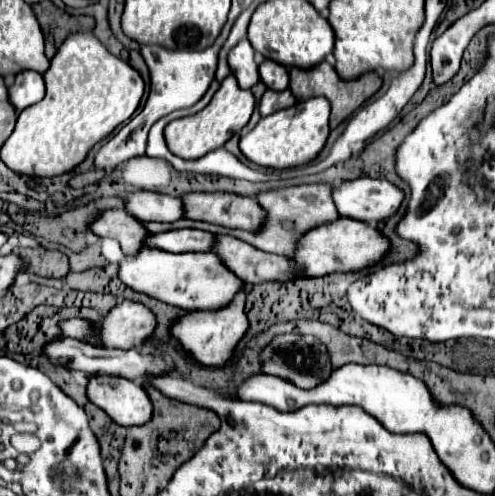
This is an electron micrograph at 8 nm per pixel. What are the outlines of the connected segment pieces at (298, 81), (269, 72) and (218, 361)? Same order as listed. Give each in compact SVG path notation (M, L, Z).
M322 61L320 65L312 67L312 69L300 69L300 67L292 67L290 69L290 91L294 93L294 97L298 101L306 101L310 97L326 97L332 105L332 117L330 117L330 127L334 129L336 125L340 125L350 113L354 113L368 97L372 97L382 85L382 77L378 73L364 73L358 79L352 81L344 81L338 77L338 73L334 71L332 65L328 65L326 61Z
M266 59L260 65L260 79L266 83L268 89L282 91L288 87L288 69L284 65L278 65L276 61Z
M238 293L226 307L214 311L190 311L182 317L174 327L172 335L180 345L202 365L206 367L222 367L230 357L238 341L248 329L248 319L244 315L244 297L246 293Z

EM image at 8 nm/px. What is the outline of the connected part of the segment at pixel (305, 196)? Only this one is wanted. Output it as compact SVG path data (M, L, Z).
M298 185L298 187L270 189L270 191L262 191L262 193L254 195L260 199L260 209L266 213L266 219L258 231L226 229L226 227L218 227L218 225L198 225L198 229L210 231L214 235L226 233L226 235L238 237L260 251L278 253L278 255L292 255L294 243L300 235L304 235L308 229L312 229L320 223L328 223L332 219L338 219L338 213L336 213L332 197L330 197L330 189L332 189L332 185Z

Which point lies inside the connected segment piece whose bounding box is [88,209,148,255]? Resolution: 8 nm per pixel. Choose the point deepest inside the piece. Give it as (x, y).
(115, 223)

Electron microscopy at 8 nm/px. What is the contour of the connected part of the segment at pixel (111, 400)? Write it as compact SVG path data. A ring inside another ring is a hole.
M90 377L88 399L122 427L144 425L152 417L152 403L142 385L124 377Z

